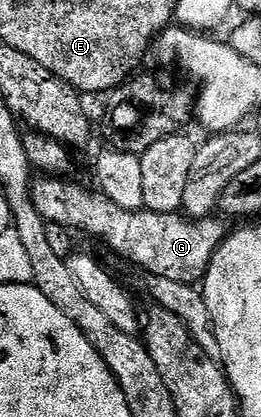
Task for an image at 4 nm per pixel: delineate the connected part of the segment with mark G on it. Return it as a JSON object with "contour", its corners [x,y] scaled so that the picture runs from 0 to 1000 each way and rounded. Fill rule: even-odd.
{"contour":[[[161,422],[149,429],[115,448],[115,477],[176,535],[230,537],[272,554],[303,552],[314,561],[391,571],[414,597],[441,600],[460,616],[487,619],[506,635],[563,647],[556,655],[594,667],[732,681],[785,669],[805,619],[874,561],[870,535],[831,532],[820,518],[732,528],[682,508],[617,513],[556,499],[479,504],[372,453],[249,446],[238,439],[249,434],[215,422]]]}

